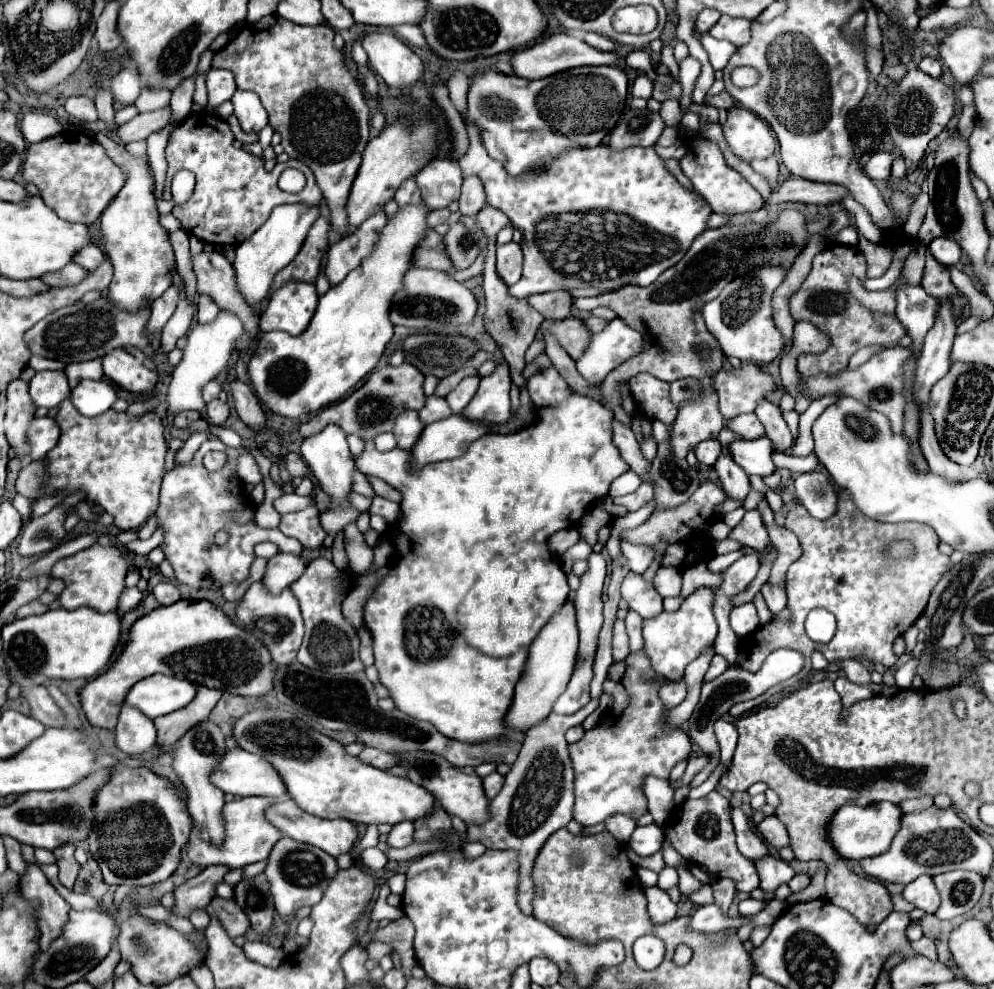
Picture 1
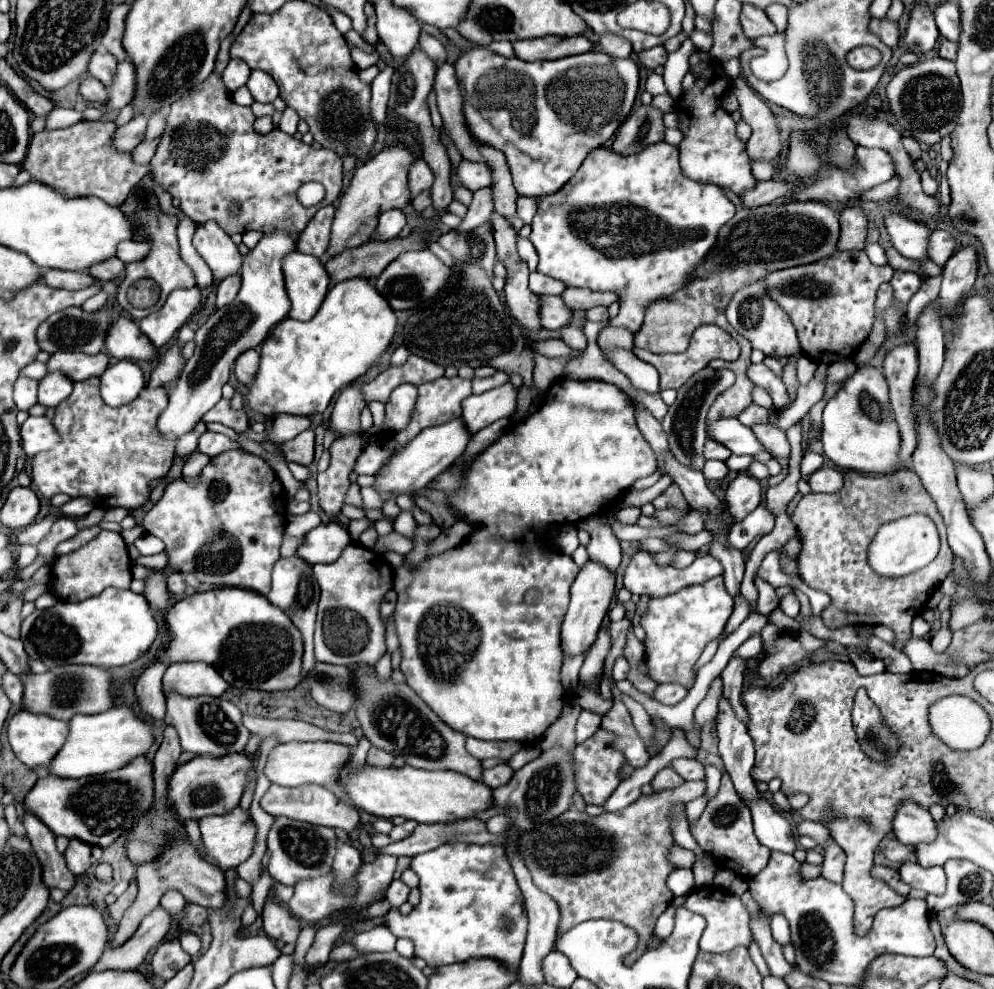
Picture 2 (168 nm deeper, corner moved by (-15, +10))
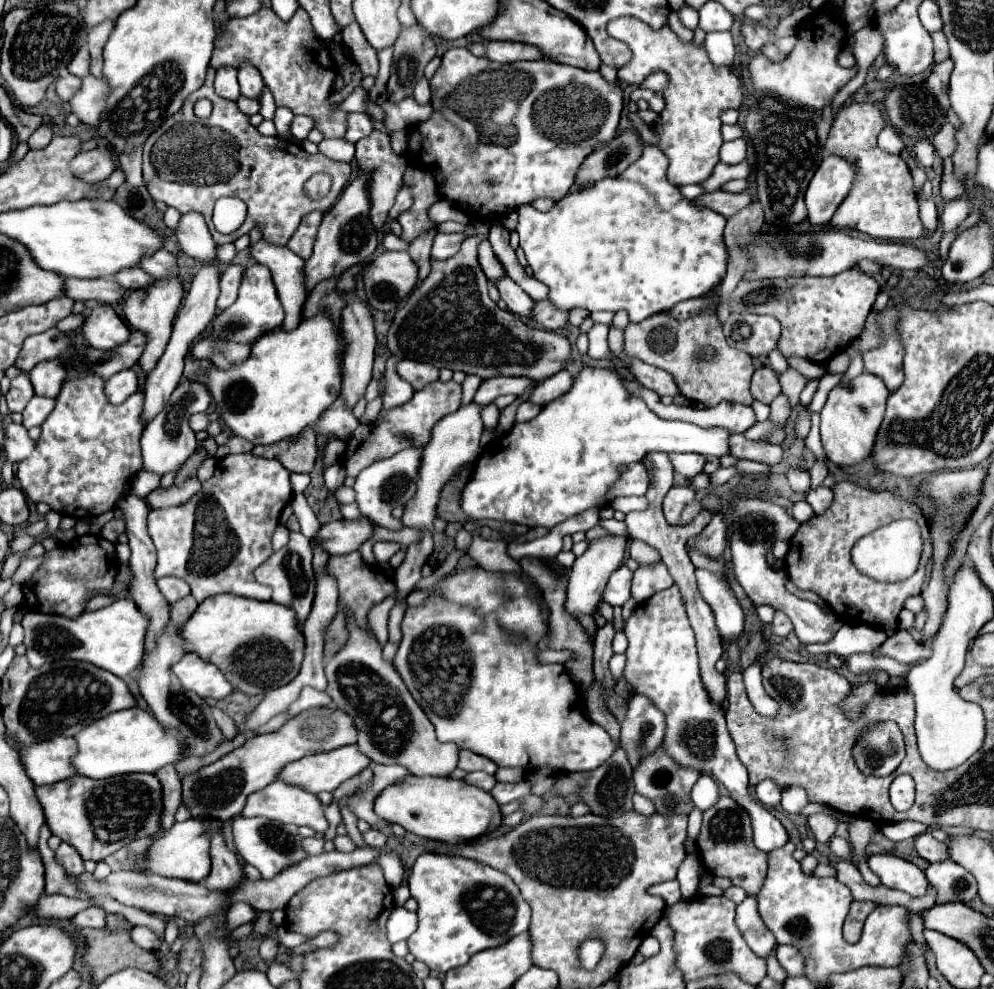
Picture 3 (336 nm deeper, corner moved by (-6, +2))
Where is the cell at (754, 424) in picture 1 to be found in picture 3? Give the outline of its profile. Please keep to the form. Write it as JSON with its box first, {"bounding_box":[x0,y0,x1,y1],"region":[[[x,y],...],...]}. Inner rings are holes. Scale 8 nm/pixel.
{"bounding_box":[626,382,756,434],"region":[[[626,382],[626,386],[630,392],[640,396],[654,414],[666,420],[684,420],[702,428],[726,428],[730,434],[744,434],[750,426],[756,424],[754,410],[752,406],[746,404],[720,402],[718,406],[712,408],[694,408],[694,406],[682,408],[676,404],[664,406],[656,392],[648,388],[640,388],[636,382]]]}

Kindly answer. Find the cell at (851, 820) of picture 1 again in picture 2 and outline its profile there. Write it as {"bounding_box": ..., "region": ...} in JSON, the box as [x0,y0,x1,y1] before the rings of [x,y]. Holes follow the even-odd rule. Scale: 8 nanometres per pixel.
{"bounding_box":[893,802,935,846],"region":[[[905,802],[897,808],[897,814],[893,818],[893,834],[901,844],[907,844],[907,846],[913,846],[919,842],[931,842],[935,840],[935,822],[927,808],[919,808],[919,804],[915,802]]]}

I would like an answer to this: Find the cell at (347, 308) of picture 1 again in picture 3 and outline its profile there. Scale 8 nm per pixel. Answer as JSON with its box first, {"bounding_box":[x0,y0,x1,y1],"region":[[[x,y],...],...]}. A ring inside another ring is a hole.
{"bounding_box":[204,312,342,444],"region":[[[322,312],[310,320],[302,320],[296,330],[290,332],[274,330],[260,336],[252,344],[250,356],[240,364],[232,364],[228,370],[208,364],[204,368],[206,376],[204,384],[212,396],[212,402],[218,408],[222,424],[228,426],[234,436],[240,436],[252,444],[276,444],[284,438],[302,432],[304,426],[318,420],[318,414],[322,414],[340,396],[342,388],[340,364],[342,364],[340,328],[334,326],[326,312]]]}

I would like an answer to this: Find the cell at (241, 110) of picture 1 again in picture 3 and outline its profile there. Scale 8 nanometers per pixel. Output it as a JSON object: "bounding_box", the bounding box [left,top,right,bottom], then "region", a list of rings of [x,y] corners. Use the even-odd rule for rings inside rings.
{"bounding_box":[238,64,264,98],"region":[[[252,64],[238,66],[238,82],[240,82],[240,92],[248,98],[258,98],[264,86],[260,72]]]}

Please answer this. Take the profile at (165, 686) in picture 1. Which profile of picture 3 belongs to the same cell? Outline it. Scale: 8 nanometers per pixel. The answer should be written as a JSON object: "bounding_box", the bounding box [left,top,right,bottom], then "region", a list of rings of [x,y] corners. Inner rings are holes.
{"bounding_box":[174,652,234,698],"region":[[[194,652],[186,654],[174,666],[174,674],[180,678],[186,690],[192,690],[202,698],[224,698],[234,690],[232,684],[222,676],[218,666],[202,660]]]}

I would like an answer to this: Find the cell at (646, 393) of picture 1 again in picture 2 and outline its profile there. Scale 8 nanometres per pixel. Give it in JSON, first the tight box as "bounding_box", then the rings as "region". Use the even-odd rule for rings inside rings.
{"bounding_box":[635,326,739,390],"region":[[[701,326],[693,332],[691,336],[691,344],[689,348],[683,352],[683,354],[651,354],[647,350],[639,350],[635,348],[635,356],[643,362],[649,362],[657,368],[659,372],[659,384],[661,384],[661,390],[667,390],[667,388],[679,388],[683,386],[683,382],[687,382],[697,370],[705,368],[709,362],[713,359],[723,359],[723,360],[735,360],[739,356],[739,344],[737,340],[725,332],[723,328],[719,326]]]}

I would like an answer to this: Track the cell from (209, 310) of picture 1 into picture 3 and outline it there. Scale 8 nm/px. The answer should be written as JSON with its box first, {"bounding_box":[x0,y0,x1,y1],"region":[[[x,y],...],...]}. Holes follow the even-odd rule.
{"bounding_box":[218,264,244,310],"region":[[[230,264],[220,280],[220,298],[218,298],[218,308],[224,310],[230,304],[234,304],[234,300],[238,298],[238,286],[242,282],[242,274],[244,274],[244,266],[236,266]]]}

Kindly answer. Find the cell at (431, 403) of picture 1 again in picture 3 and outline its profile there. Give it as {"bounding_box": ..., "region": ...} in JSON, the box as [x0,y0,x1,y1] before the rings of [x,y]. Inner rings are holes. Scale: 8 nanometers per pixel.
{"bounding_box":[344,380,462,478],"region":[[[434,380],[434,384],[428,384],[426,388],[414,392],[412,400],[390,410],[382,410],[382,422],[380,424],[360,424],[352,436],[346,440],[346,452],[344,452],[344,468],[348,476],[356,478],[362,468],[368,464],[390,458],[396,452],[404,448],[416,448],[416,446],[426,446],[430,440],[432,426],[444,418],[446,414],[452,414],[454,410],[460,408],[460,398],[462,398],[462,388],[454,380],[440,382]]]}

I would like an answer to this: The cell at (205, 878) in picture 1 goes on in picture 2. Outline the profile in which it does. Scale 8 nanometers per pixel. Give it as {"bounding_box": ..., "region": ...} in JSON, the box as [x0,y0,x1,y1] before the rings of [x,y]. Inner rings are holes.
{"bounding_box":[95,906,185,972],"region":[[[163,906],[155,908],[147,914],[137,928],[137,932],[119,948],[107,948],[101,960],[95,964],[95,972],[101,970],[137,970],[149,956],[151,948],[163,942],[171,928],[171,920],[181,920],[185,916],[185,908],[179,914],[171,914]]]}

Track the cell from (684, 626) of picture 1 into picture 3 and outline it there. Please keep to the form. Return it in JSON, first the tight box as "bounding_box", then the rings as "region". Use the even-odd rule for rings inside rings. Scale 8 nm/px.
{"bounding_box":[624,586,788,852],"region":[[[678,586],[662,590],[648,598],[646,604],[640,604],[628,618],[624,632],[628,636],[624,678],[632,686],[632,692],[650,698],[652,704],[664,712],[666,734],[662,750],[674,762],[682,764],[682,768],[686,766],[698,772],[706,770],[714,780],[726,786],[730,796],[748,810],[754,828],[754,844],[760,850],[772,852],[782,848],[788,842],[786,828],[774,814],[748,796],[748,772],[736,756],[734,742],[726,728],[726,712],[720,704],[710,700],[710,694],[702,684],[696,640]]]}

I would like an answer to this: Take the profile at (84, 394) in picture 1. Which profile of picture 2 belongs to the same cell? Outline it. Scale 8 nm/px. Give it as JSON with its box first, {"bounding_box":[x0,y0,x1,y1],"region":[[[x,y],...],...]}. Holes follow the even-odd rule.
{"bounding_box":[101,360,145,406],"region":[[[121,360],[101,374],[101,398],[107,406],[123,406],[135,400],[145,388],[141,368],[131,360]]]}

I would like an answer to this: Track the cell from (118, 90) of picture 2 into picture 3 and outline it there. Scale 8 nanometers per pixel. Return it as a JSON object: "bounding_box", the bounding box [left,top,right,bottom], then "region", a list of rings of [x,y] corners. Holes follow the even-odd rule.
{"bounding_box":[70,76,110,126],"region":[[[94,76],[82,78],[82,88],[74,94],[74,100],[70,100],[72,114],[76,114],[80,122],[90,126],[96,126],[100,122],[100,112],[104,110],[106,92],[110,90],[106,86],[108,82],[102,78]]]}

